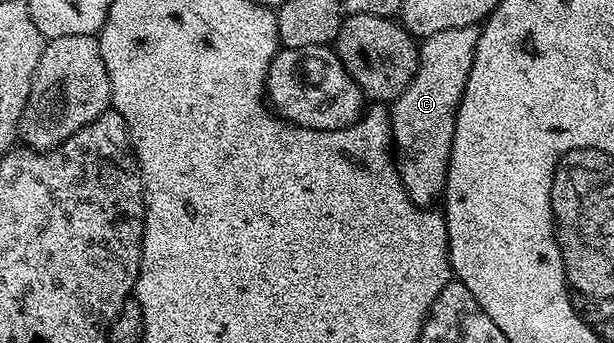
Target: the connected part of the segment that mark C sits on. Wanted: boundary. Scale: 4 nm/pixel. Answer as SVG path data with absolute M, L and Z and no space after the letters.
M475 24L455 26L455 30L439 30L439 34L424 37L417 54L417 73L411 78L407 90L392 101L389 124L393 127L401 181L411 202L419 208L428 209L432 205L429 203L445 191L457 111L475 62L480 37L480 27Z

